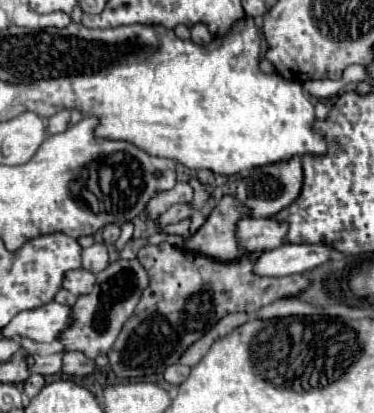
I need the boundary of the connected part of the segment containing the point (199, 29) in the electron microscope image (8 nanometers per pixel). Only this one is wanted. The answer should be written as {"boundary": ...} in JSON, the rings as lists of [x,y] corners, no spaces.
{"boundary":[[[195,24],[195,26],[191,28],[191,40],[193,40],[195,44],[207,44],[207,42],[213,40],[213,36],[211,36],[209,30],[205,28],[205,24]]]}

